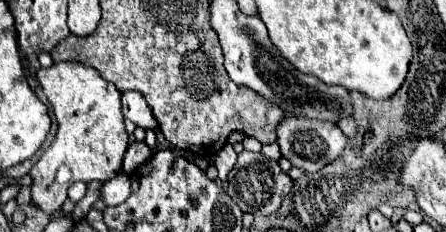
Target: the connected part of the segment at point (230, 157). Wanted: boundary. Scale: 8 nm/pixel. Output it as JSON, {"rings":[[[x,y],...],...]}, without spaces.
{"rings":[[[228,143],[228,145],[216,155],[216,169],[218,169],[218,177],[220,177],[222,181],[226,181],[230,169],[234,167],[234,163],[236,163],[236,151],[234,151],[234,147]]]}

